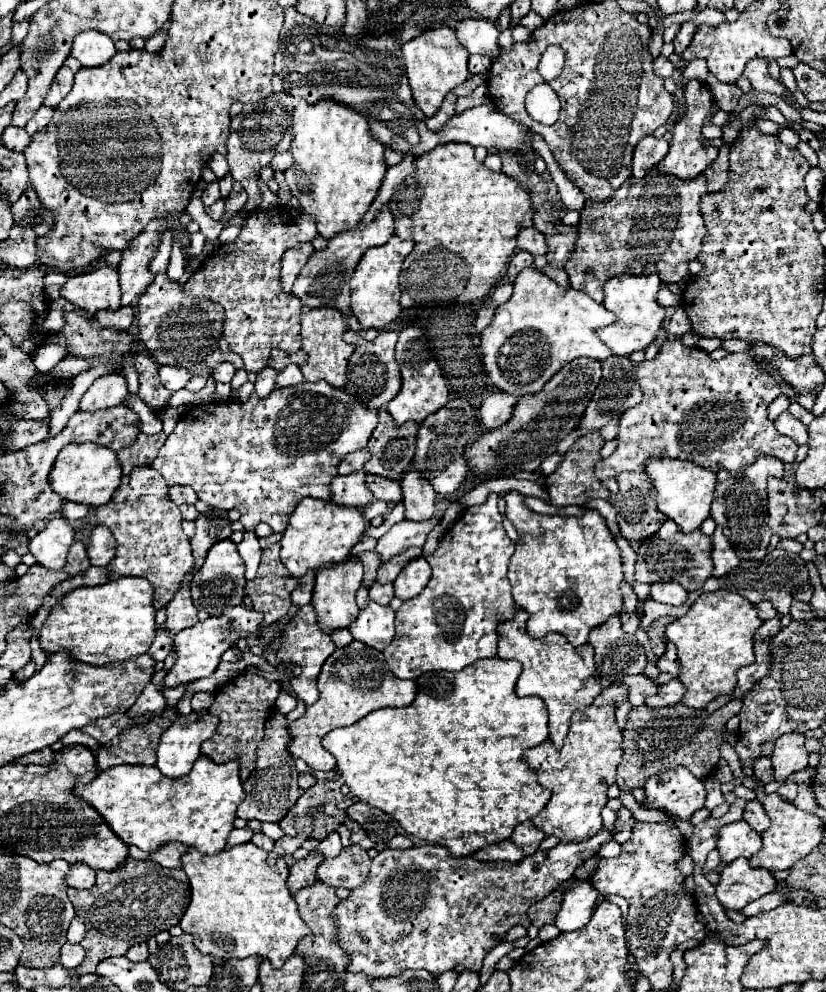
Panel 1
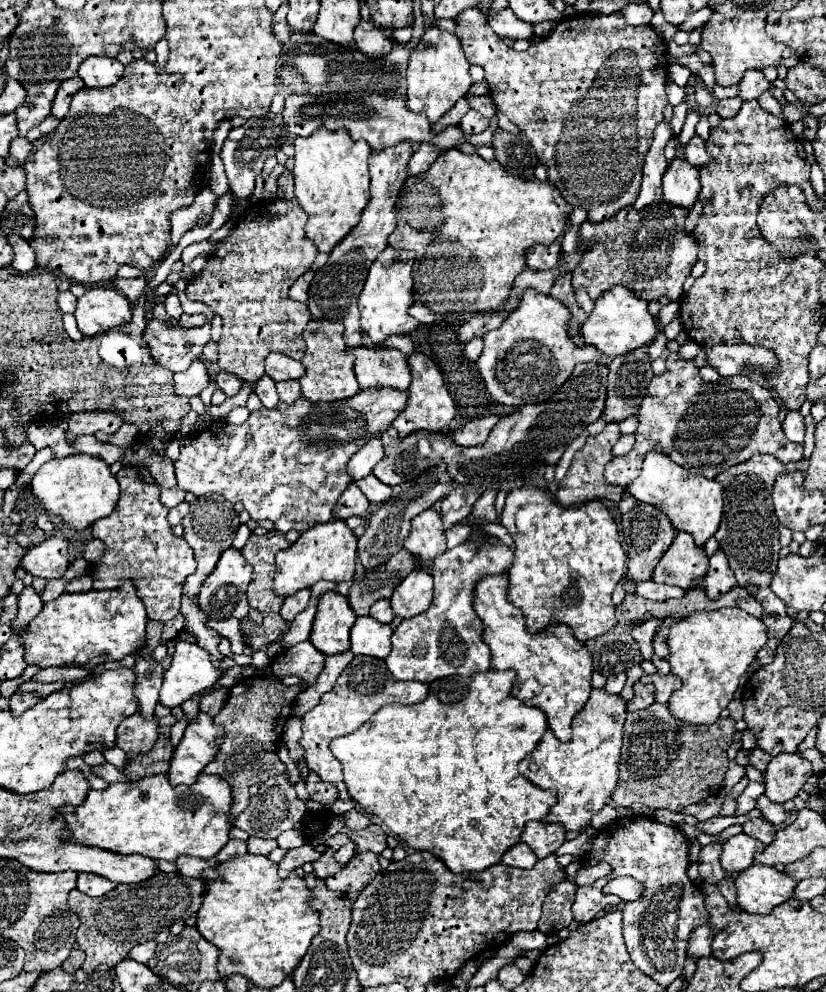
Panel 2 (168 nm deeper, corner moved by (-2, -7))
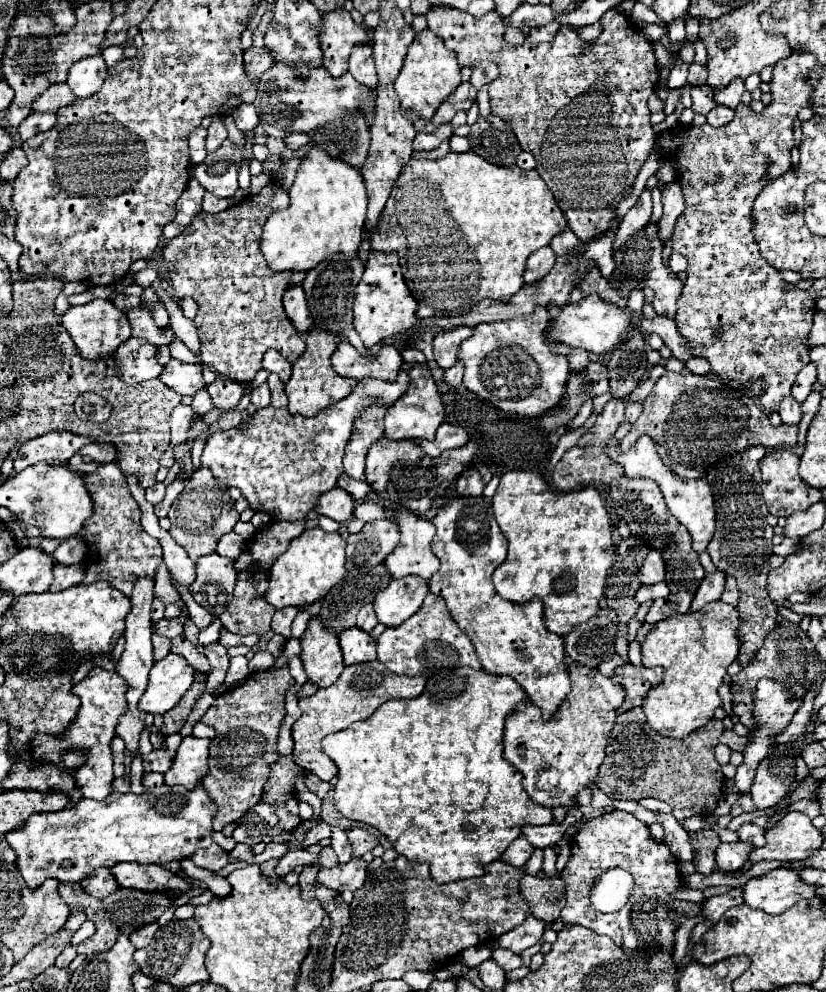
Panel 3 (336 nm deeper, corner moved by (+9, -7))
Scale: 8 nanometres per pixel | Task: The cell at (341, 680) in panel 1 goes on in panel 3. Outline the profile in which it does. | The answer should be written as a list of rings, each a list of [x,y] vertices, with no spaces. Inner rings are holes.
[[[381,661],[349,665],[343,669],[337,683],[327,689],[317,689],[315,695],[307,699],[299,699],[301,717],[293,725],[293,741],[295,741],[295,763],[303,767],[307,773],[315,773],[323,781],[331,781],[337,775],[337,765],[323,753],[321,741],[329,733],[341,731],[355,721],[369,719],[379,705],[389,699],[413,699],[423,693],[425,677],[407,677],[407,675],[393,675]]]

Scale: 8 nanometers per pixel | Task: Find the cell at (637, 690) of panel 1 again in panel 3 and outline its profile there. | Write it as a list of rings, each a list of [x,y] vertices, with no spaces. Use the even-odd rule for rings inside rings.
[[[625,677],[625,679],[621,681],[621,685],[623,685],[623,689],[625,689],[625,703],[617,709],[619,713],[629,711],[629,709],[635,707],[635,705],[641,705],[645,693],[651,689],[651,683],[649,683],[649,681],[629,679],[629,677]]]

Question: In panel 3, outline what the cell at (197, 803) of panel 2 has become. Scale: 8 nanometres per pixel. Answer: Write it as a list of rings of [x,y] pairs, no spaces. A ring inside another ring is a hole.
[[[163,785],[147,789],[143,795],[111,793],[105,801],[83,797],[77,807],[57,813],[35,813],[19,829],[9,831],[5,839],[17,855],[15,867],[27,887],[37,889],[45,879],[75,883],[101,867],[117,863],[165,865],[191,857],[197,849],[213,843],[211,821],[215,811],[217,807],[203,785],[185,793]]]

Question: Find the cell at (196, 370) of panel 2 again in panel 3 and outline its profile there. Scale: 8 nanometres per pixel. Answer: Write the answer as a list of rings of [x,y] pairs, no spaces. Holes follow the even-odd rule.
[[[171,359],[159,379],[171,387],[173,391],[177,391],[179,395],[195,395],[199,389],[205,387],[203,375],[201,375],[201,365],[189,365],[189,363],[181,363],[177,359]]]

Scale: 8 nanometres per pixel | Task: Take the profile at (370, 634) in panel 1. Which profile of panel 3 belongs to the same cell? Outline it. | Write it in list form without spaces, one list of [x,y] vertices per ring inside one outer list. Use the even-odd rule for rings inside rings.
[[[357,627],[343,631],[339,635],[339,645],[341,645],[341,651],[343,651],[345,665],[365,663],[365,661],[375,661],[377,659],[375,641],[371,639],[369,633],[365,633]]]

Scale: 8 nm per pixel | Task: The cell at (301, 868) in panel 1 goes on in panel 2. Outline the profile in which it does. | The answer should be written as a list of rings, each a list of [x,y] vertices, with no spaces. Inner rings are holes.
[[[328,849],[326,853],[322,853],[322,857],[318,861],[312,863],[314,865],[314,875],[318,879],[326,879],[326,877],[330,877],[330,875],[334,875],[334,873],[338,873],[342,869],[342,865],[332,855],[334,855],[334,851]]]

